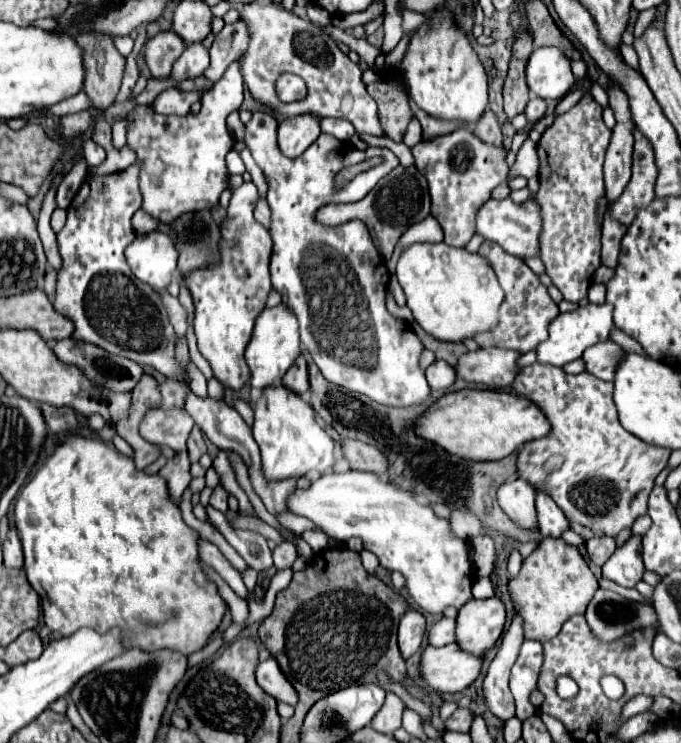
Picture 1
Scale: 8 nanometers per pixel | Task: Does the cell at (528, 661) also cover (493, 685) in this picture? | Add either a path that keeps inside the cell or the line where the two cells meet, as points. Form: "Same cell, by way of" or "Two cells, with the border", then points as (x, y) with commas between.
Two cells, with the border (516, 715), (516, 701), (510, 690), (510, 674), (515, 661), (518, 659), (521, 647), (526, 640)

